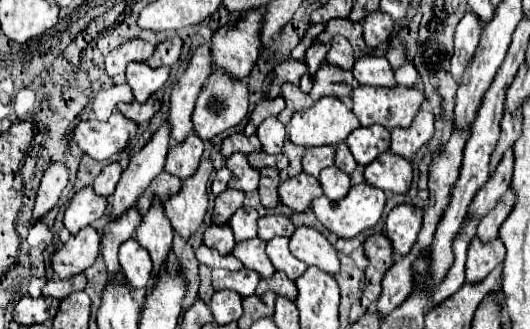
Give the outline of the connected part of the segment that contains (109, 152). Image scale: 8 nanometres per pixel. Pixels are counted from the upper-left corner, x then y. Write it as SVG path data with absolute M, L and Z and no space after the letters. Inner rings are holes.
M113 112L109 120L87 120L75 128L73 140L77 146L95 160L109 160L121 152L135 136L137 124L125 118L121 112Z

